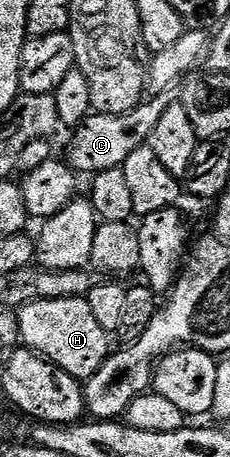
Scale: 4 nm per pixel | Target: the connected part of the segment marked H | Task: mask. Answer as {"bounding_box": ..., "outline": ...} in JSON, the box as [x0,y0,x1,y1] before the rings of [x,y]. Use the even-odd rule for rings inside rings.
{"bounding_box":[17,298,108,378],"outline":[[[86,298],[41,300],[19,307],[17,317],[20,339],[36,354],[75,378],[92,378],[108,356],[108,331],[103,330],[101,324],[97,324],[97,319],[93,317],[93,308],[89,308]]]}

